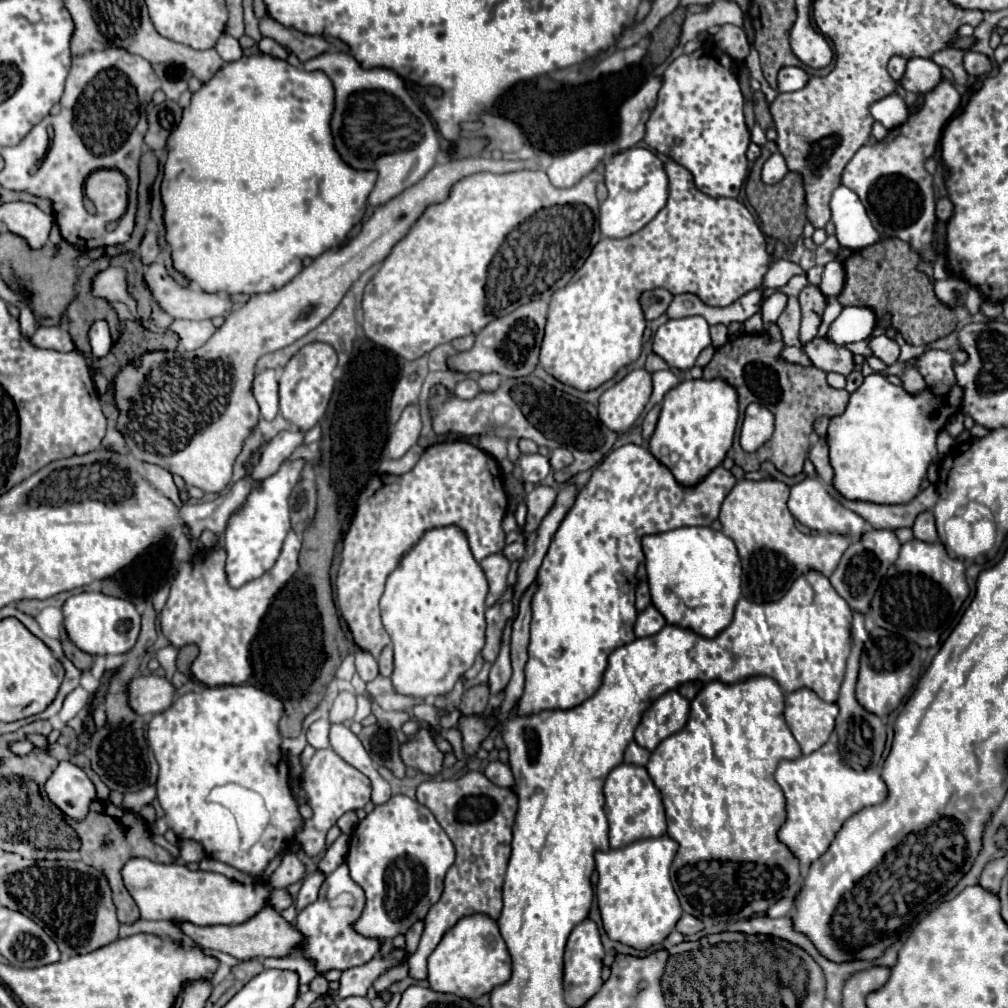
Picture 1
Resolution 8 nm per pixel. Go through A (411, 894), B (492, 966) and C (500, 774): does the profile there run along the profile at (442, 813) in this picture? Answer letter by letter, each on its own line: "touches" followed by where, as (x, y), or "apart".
A: touches (451, 843)
B: touches (449, 930)
C: touches (494, 783)

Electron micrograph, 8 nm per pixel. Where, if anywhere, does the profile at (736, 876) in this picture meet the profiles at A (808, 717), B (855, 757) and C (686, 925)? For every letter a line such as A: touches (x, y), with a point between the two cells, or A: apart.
A: touches (789, 726)
B: touches (785, 812)
C: touches (694, 916)

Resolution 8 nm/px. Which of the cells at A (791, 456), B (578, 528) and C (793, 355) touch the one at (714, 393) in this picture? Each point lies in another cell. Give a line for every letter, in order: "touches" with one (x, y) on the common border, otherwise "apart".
A: touches (727, 383)
B: touches (673, 473)
C: apart

